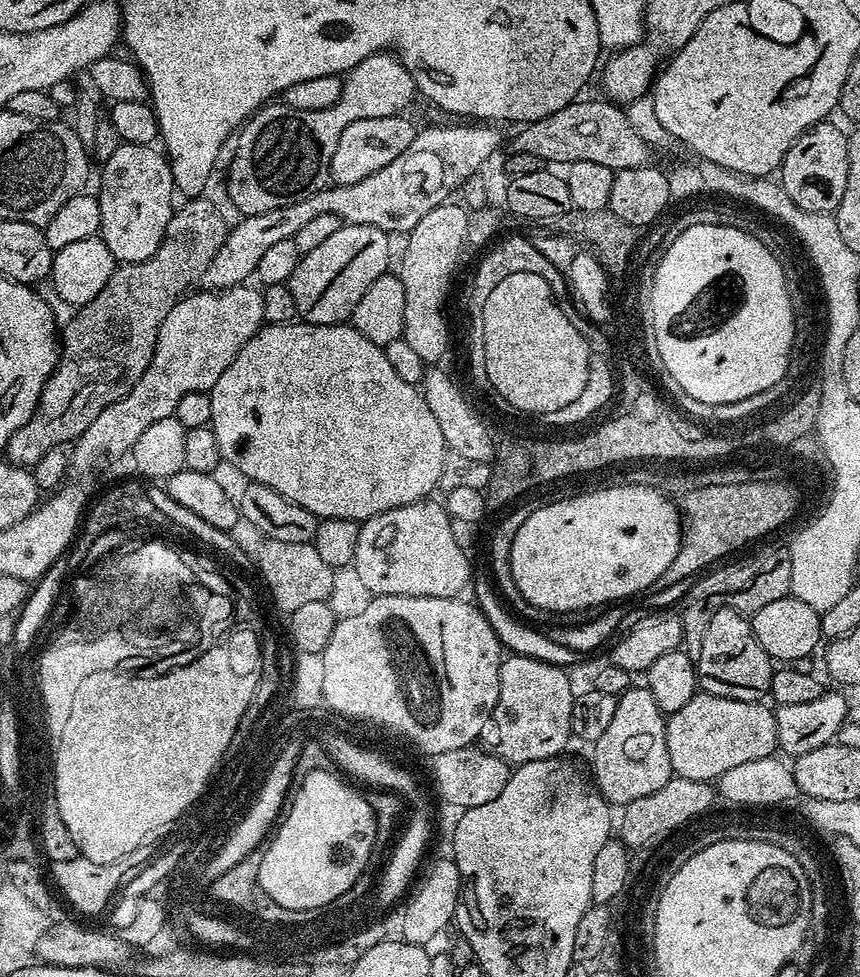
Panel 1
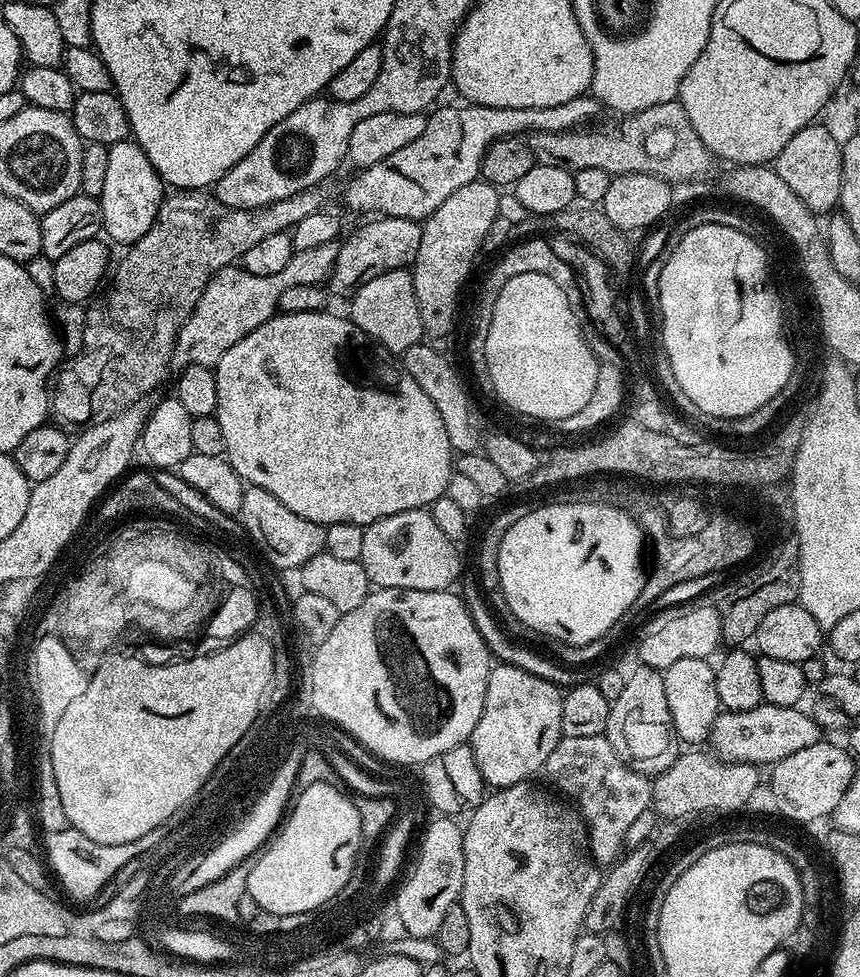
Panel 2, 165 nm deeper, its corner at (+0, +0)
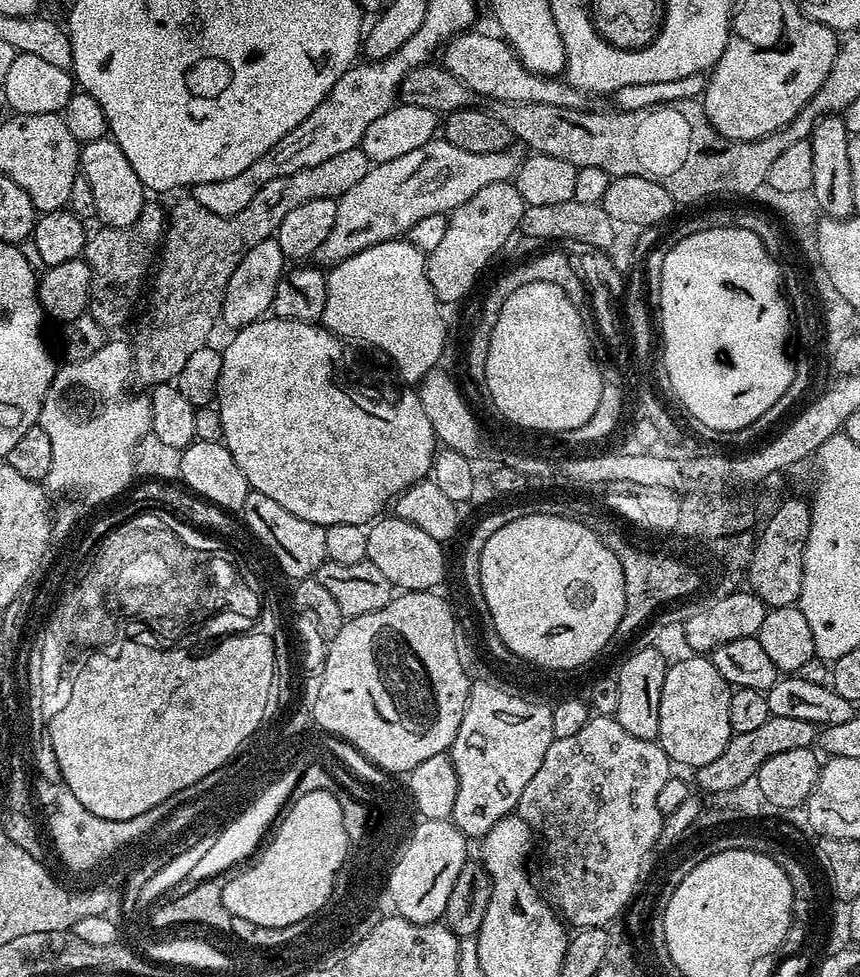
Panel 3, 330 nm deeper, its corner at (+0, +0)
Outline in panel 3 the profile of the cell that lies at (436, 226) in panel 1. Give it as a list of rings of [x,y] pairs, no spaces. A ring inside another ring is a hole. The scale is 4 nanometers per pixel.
[[[503,180],[478,190],[474,198],[466,198],[462,206],[452,209],[442,243],[426,256],[432,264],[432,281],[440,296],[446,300],[455,299],[463,295],[471,283],[477,283],[476,271],[487,269],[488,263],[501,255],[506,238],[518,231],[525,207],[515,183]]]

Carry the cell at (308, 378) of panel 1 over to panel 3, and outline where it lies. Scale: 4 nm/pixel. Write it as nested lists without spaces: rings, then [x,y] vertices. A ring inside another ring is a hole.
[[[261,318],[237,327],[235,332],[236,337],[222,348],[218,407],[224,431],[222,443],[230,450],[234,462],[238,462],[238,470],[246,474],[246,482],[251,491],[266,494],[266,498],[274,498],[274,502],[279,502],[286,510],[290,510],[290,514],[298,514],[298,518],[306,518],[306,522],[320,524],[323,528],[329,528],[331,524],[338,522],[367,525],[375,521],[383,513],[380,511],[387,504],[389,507],[400,493],[405,492],[412,484],[417,484],[431,473],[432,460],[438,451],[434,426],[430,426],[430,418],[426,418],[426,410],[422,410],[419,391],[405,384],[395,371],[387,367],[384,369],[380,364],[371,364],[368,360],[359,360],[348,349],[351,347],[345,341],[319,323]]]

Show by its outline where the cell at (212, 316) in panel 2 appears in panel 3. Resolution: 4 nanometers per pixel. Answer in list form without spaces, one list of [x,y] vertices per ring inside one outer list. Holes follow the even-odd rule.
[[[434,138],[411,154],[402,154],[402,158],[372,164],[366,178],[336,200],[334,226],[330,234],[326,234],[326,242],[318,246],[315,263],[320,266],[340,264],[370,246],[403,237],[414,222],[422,222],[422,218],[430,218],[430,214],[451,213],[452,209],[462,206],[466,198],[474,198],[478,190],[494,182],[511,181],[521,163],[522,156],[516,150],[470,154],[470,150],[458,150],[458,146],[446,139]]]

